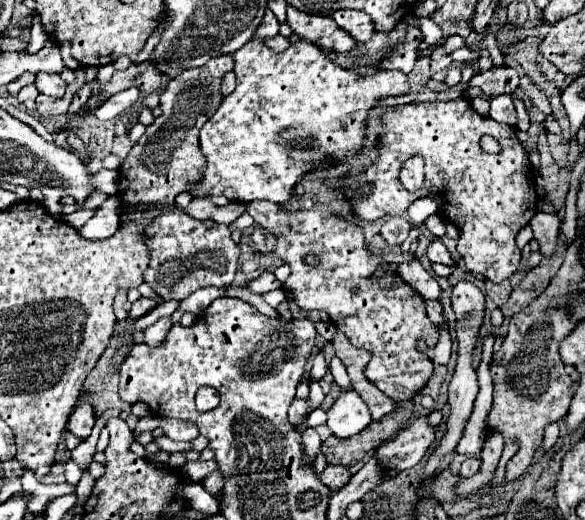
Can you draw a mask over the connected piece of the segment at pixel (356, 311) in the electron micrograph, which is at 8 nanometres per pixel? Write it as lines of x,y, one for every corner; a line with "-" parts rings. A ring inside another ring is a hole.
251,201
247,213
265,231
277,235
273,253
293,269
283,281
283,289
293,295
291,301
303,311
329,313
353,347
371,351
373,359
365,367
365,377
389,399
399,403
415,397
433,373
433,361
415,349
415,341
425,339
429,347
435,347
437,327
425,313
423,297
397,273
387,271
377,283
367,281
381,265
381,259
365,249
363,231
357,223
345,221
331,211
297,211
289,215
271,201
-
305,255
315,255
319,263
305,263
-
351,287
357,287
357,293
351,293

